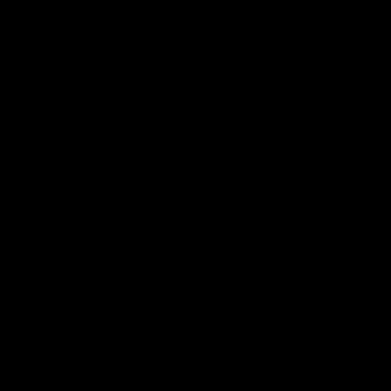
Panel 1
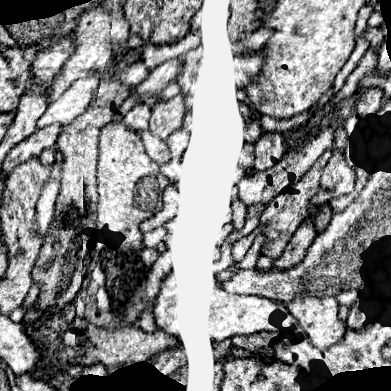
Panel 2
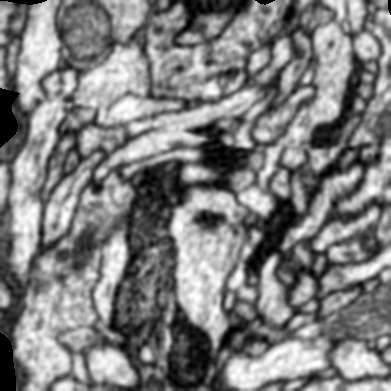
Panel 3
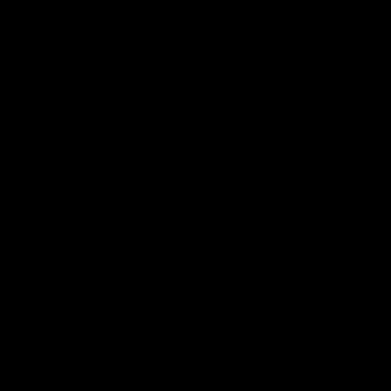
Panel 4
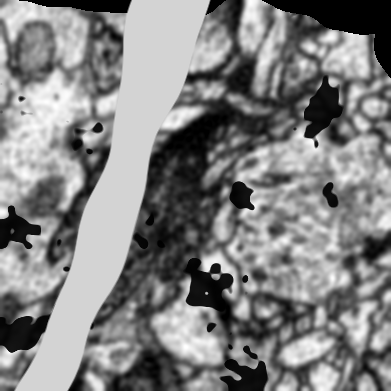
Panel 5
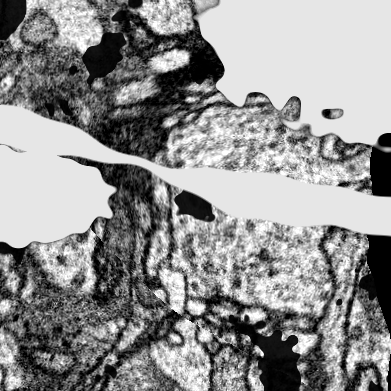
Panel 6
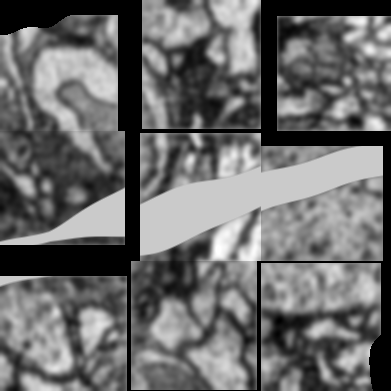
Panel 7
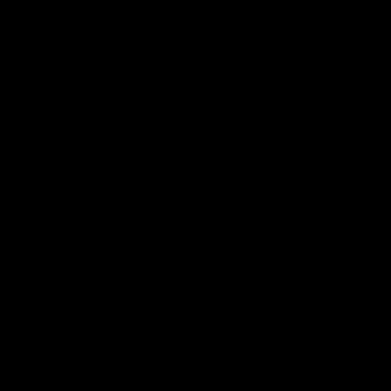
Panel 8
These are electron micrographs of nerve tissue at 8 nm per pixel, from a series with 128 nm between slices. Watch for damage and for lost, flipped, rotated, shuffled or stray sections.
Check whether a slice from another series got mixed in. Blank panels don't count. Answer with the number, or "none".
none

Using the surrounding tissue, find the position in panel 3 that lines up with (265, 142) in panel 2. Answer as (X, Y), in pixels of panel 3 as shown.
(300, 182)

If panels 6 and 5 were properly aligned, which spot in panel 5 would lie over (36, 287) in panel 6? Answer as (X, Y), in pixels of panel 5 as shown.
(0, 263)

